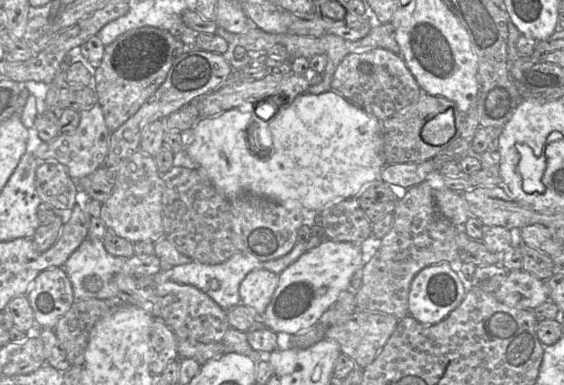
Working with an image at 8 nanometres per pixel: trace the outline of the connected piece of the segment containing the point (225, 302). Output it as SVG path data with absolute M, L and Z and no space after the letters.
M297 242L288 254L269 261L260 261L250 253L236 251L228 260L216 265L208 265L199 261L194 261L190 264L164 267L163 270L154 275L152 279L154 281L154 285L155 282L166 280L171 280L180 284L192 285L207 294L222 309L228 310L231 307L242 304L239 295L239 287L248 273L255 269L267 269L279 275L283 270L309 250L310 249L307 249L306 243Z

